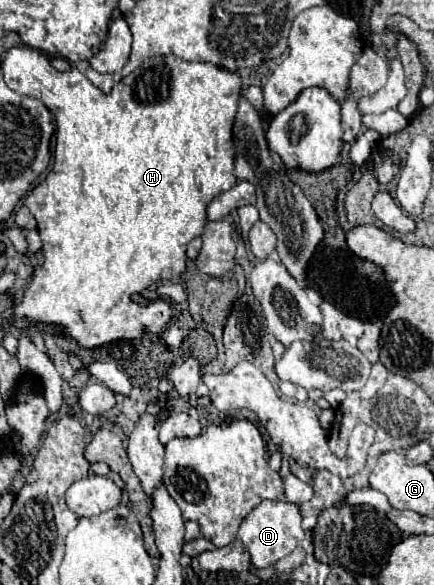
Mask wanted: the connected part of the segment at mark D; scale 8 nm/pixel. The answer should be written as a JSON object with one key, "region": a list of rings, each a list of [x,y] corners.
{"region":[[[262,500],[238,526],[238,536],[236,536],[244,548],[250,554],[252,566],[254,568],[268,568],[276,564],[280,558],[288,556],[302,540],[304,540],[304,530],[302,530],[302,514],[298,504],[290,502],[274,502],[274,500]]]}

